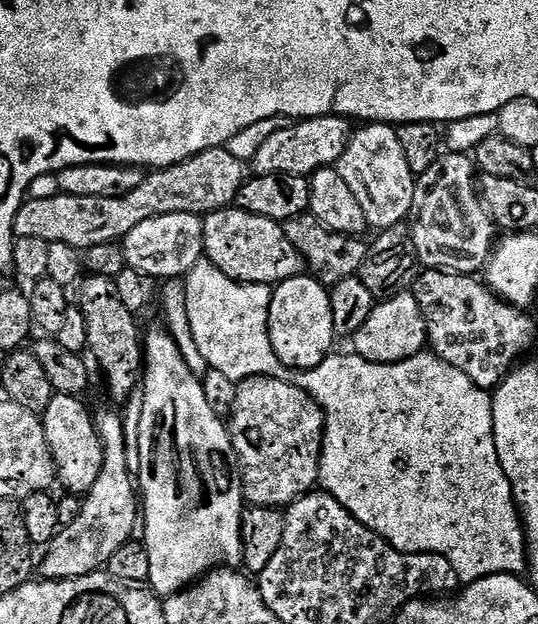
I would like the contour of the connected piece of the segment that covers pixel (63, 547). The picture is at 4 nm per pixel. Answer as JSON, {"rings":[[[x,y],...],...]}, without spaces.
{"rings":[[[97,412],[97,432],[105,447],[103,470],[91,490],[84,493],[81,513],[75,522],[58,532],[56,538],[44,549],[45,561],[40,561],[39,572],[46,580],[73,580],[76,576],[89,576],[108,565],[111,554],[119,550],[134,535],[133,527],[139,524],[139,492],[135,487],[135,476],[131,471],[131,448],[125,445],[125,424],[113,412]]]}

